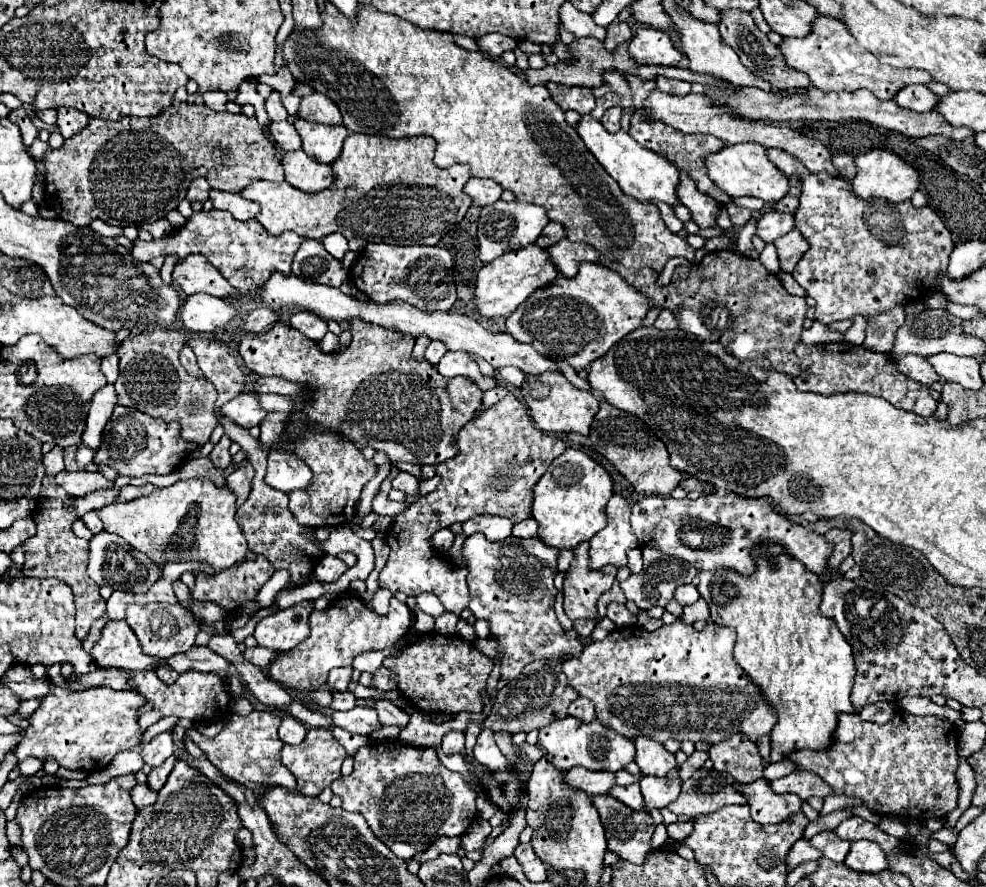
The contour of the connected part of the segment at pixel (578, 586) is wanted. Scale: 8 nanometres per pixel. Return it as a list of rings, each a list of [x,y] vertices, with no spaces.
[[[589,542],[579,544],[573,552],[575,552],[575,558],[573,558],[569,570],[565,572],[563,608],[571,620],[585,618],[585,620],[593,620],[597,624],[599,622],[597,600],[615,582],[617,568],[605,566],[601,570],[591,570],[587,564]]]

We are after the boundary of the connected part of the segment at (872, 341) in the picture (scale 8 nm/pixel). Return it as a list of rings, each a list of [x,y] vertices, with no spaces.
[[[895,306],[873,318],[867,318],[867,320],[869,320],[869,326],[867,326],[867,338],[865,338],[863,346],[873,352],[891,354],[897,328],[901,328],[901,324],[905,322],[903,306]]]

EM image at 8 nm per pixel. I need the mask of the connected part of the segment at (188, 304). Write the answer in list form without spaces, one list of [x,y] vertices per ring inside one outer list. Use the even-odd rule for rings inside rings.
[[[193,294],[187,296],[179,314],[185,328],[193,332],[215,332],[235,318],[235,304],[233,300],[221,300],[209,294]]]

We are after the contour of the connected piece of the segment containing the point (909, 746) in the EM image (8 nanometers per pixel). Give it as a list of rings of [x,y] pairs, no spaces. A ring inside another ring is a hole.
[[[901,710],[895,714],[893,720],[885,724],[871,724],[863,722],[857,714],[841,714],[831,748],[823,752],[797,750],[789,756],[789,760],[799,764],[803,770],[821,776],[833,788],[835,794],[859,798],[865,808],[869,808],[879,816],[899,814],[911,820],[927,820],[927,818],[943,820],[949,812],[957,808],[957,798],[959,798],[959,784],[955,780],[957,742],[959,742],[959,730],[947,720],[937,716],[915,716]]]

